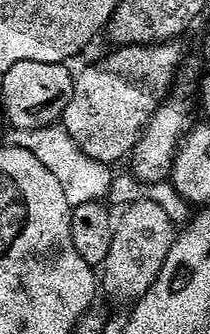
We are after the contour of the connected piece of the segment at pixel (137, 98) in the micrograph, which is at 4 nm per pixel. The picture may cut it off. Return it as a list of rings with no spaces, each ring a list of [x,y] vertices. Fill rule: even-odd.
[[[178,42],[128,44],[113,51],[111,60],[75,75],[72,98],[68,98],[68,106],[64,106],[60,117],[60,126],[74,145],[88,158],[107,166],[129,157],[142,129],[169,96],[183,63]]]

